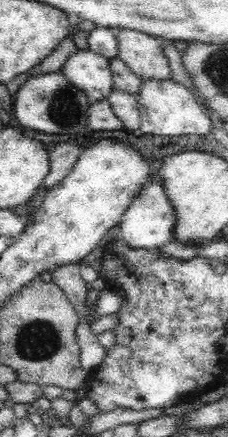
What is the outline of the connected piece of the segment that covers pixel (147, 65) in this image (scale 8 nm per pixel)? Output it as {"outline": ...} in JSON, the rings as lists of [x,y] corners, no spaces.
{"outline":[[[121,29],[116,31],[118,55],[137,76],[166,81],[172,79],[172,69],[159,40],[141,31]]]}

